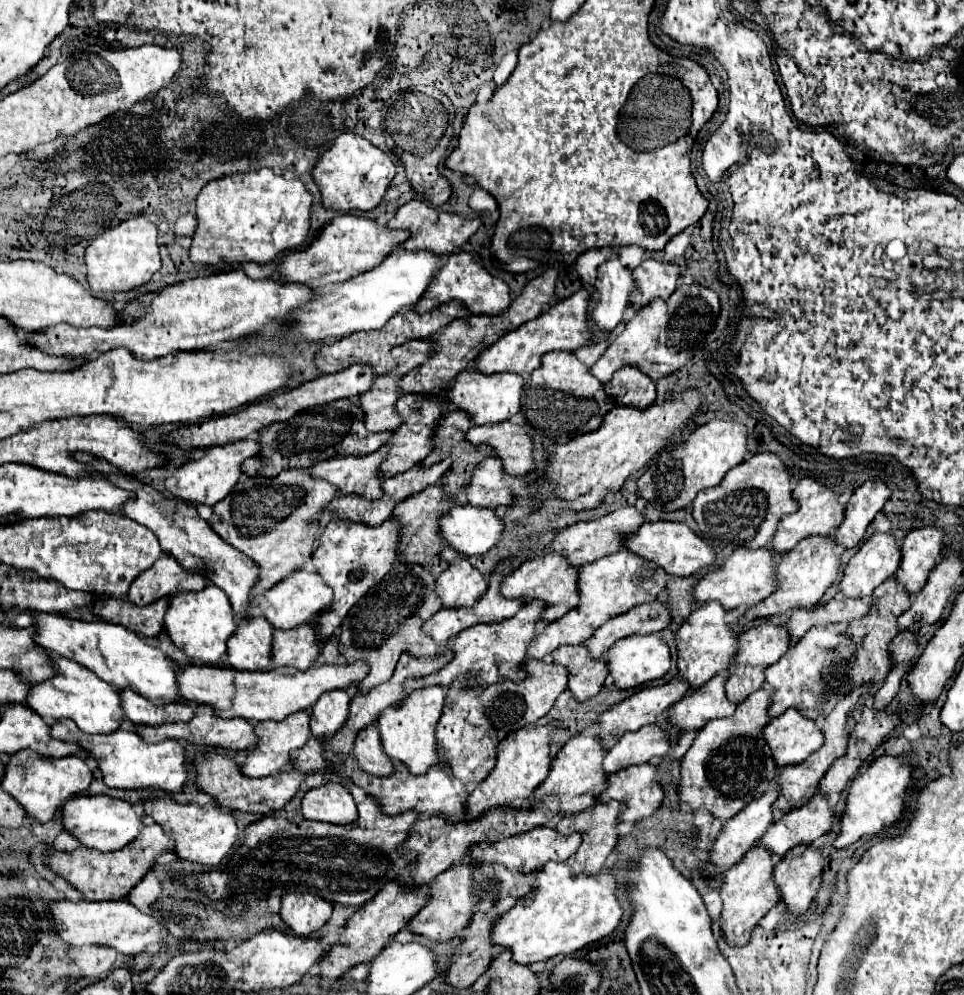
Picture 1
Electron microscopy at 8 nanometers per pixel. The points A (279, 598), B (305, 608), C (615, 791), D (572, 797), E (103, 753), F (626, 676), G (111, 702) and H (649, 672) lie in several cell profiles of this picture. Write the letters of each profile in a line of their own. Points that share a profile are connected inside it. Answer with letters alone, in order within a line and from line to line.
A B
C
D
E
F H
G

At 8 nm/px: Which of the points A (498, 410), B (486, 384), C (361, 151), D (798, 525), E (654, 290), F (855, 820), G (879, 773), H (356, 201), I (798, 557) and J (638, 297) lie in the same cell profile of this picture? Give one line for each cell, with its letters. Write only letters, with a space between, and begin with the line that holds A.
A B
C H
D
E J
F G
I

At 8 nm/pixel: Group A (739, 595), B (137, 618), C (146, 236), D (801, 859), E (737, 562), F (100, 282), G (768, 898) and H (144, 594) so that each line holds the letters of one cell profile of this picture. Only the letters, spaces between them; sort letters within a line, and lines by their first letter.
A E
B
C F
D
G
H

